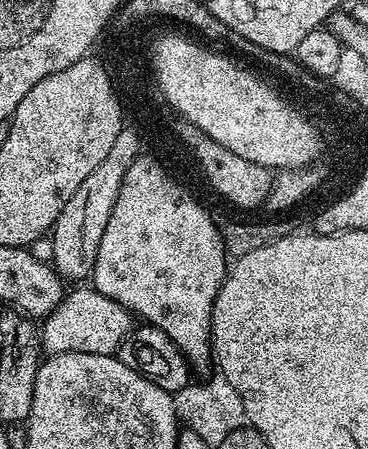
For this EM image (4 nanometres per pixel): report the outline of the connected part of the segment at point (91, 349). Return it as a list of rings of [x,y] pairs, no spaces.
[[[77,285],[62,298],[61,304],[46,315],[40,328],[40,344],[46,356],[59,353],[116,355],[121,342],[135,326],[134,316],[119,301],[103,297],[92,285]]]

